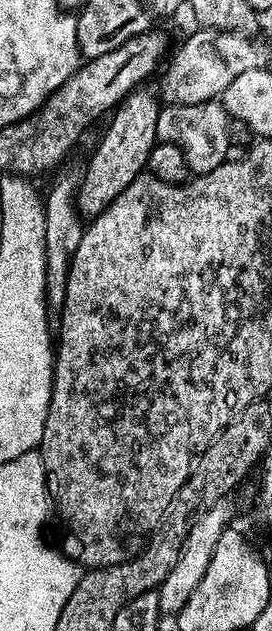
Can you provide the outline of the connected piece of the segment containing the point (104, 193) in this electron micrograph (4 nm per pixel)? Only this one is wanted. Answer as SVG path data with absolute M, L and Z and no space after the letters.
M147 87L133 89L115 109L111 110L112 122L104 133L104 138L96 145L92 158L88 161L88 170L83 170L80 178L80 190L76 193L76 208L85 218L97 217L107 205L134 179L148 168L150 151L158 143L158 115L162 105L157 94Z

